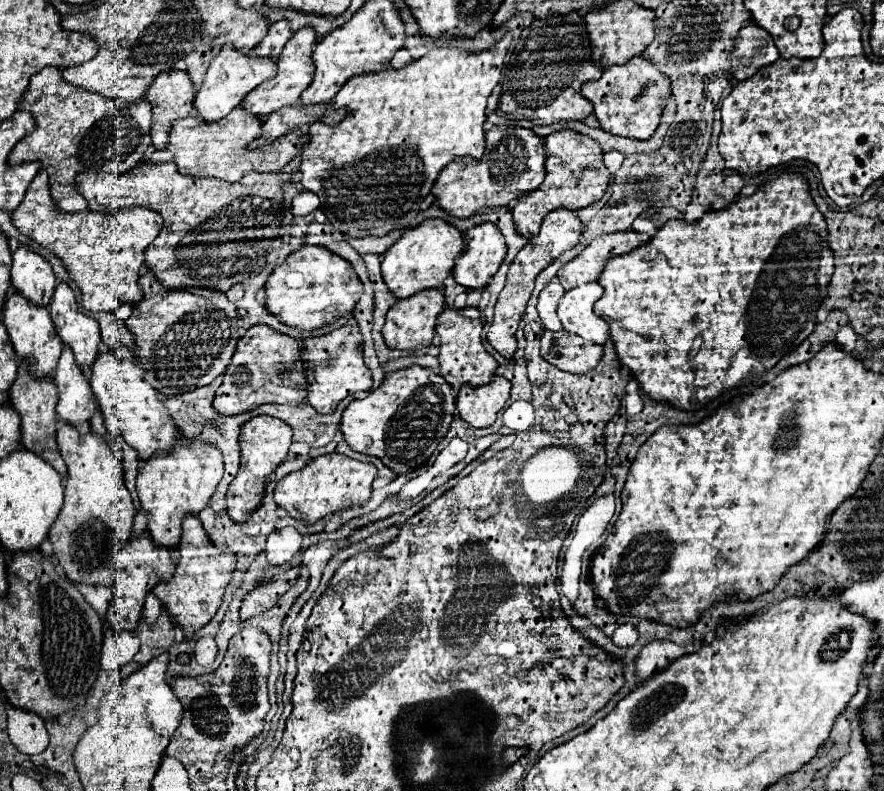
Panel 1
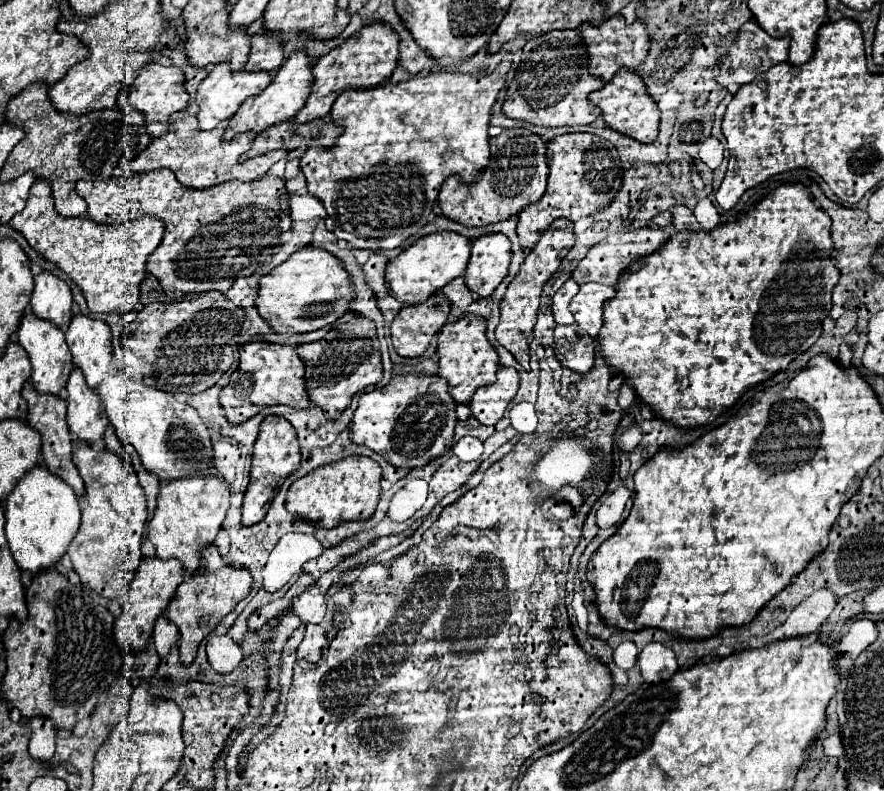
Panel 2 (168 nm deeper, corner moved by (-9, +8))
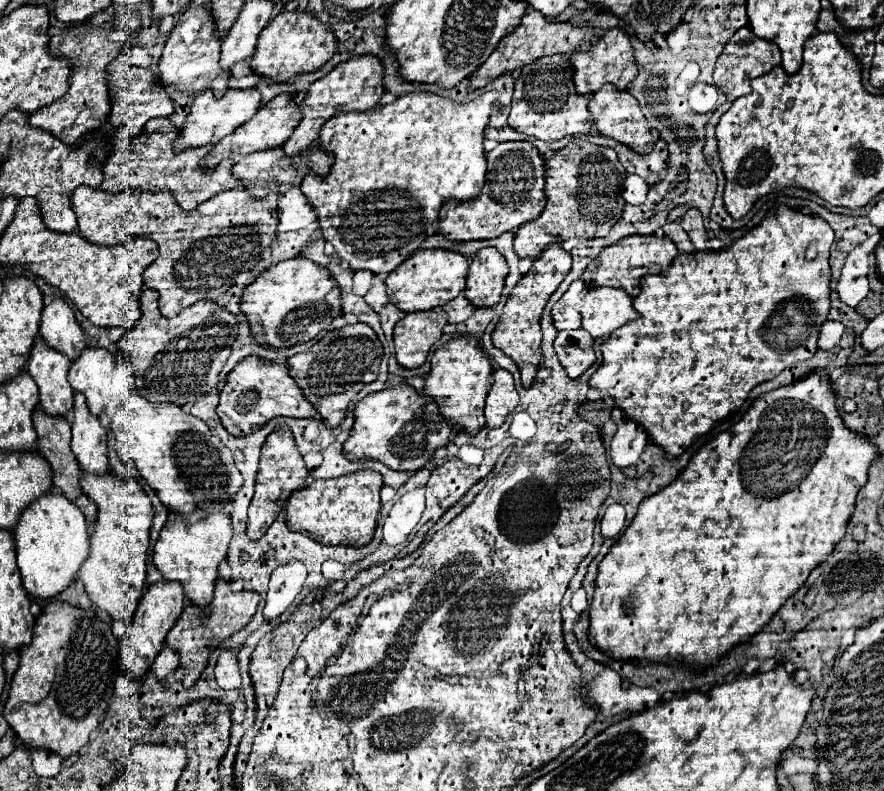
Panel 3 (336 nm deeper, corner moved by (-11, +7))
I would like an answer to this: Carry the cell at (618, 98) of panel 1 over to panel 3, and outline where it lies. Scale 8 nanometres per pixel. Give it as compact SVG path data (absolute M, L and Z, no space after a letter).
M604 84L588 102L588 110L594 118L594 126L598 130L598 134L606 136L606 138L614 138L624 146L630 146L634 152L638 154L648 154L654 146L652 142L652 134L648 128L648 122L640 110L640 104L636 102L636 98L632 98L630 92L620 92L616 90L616 86L608 86Z

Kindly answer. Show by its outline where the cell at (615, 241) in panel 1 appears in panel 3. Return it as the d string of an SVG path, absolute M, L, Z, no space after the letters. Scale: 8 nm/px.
M626 236L614 246L604 248L604 252L594 258L584 272L582 280L588 286L610 286L610 288L620 288L628 292L632 298L640 294L640 278L648 274L662 274L668 270L672 260L678 256L676 244L670 238L658 238L658 236Z

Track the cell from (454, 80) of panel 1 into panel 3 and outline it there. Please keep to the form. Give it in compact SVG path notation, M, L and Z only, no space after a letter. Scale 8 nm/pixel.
M416 92L416 94L406 94L402 98L396 98L392 104L382 106L372 110L372 114L336 114L336 118L330 118L322 130L320 130L320 148L326 154L334 156L334 164L330 168L328 178L312 178L312 174L308 174L308 178L304 178L304 182L300 184L302 194L306 196L308 204L314 208L324 240L328 240L334 248L340 260L344 260L350 270L358 272L358 270L370 270L372 274L388 274L392 272L396 266L400 266L408 256L414 254L414 250L418 250L422 246L422 242L426 240L426 230L428 226L438 218L440 208L444 206L444 202L448 200L456 200L456 202L468 202L480 196L480 190L484 186L484 176L486 176L486 154L482 148L484 142L484 128L488 124L490 118L490 108L494 104L494 100L498 98L498 92L486 92L480 98L468 102L468 104L460 104L454 100L446 100L446 98L438 98L434 94L426 94L426 92Z

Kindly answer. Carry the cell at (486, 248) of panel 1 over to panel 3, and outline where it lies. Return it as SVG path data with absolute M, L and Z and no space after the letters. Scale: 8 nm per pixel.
M492 248L480 250L468 270L464 296L474 308L490 308L500 300L504 278L508 274L508 264L502 254Z

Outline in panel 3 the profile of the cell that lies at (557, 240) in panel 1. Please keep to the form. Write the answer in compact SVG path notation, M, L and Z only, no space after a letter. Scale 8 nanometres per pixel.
M560 244L548 246L548 250L544 250L540 254L540 258L534 260L530 272L518 282L518 286L512 288L508 302L504 306L504 312L496 324L496 330L492 332L492 344L516 362L518 370L522 374L522 386L524 388L532 386L536 372L538 372L538 366L540 366L540 360L542 360L542 350L540 350L540 344L542 344L542 332L540 332L542 310L544 310L548 298L556 292L556 288L560 286L560 282L568 274L570 266L572 266L572 258L568 252L564 252L560 248Z

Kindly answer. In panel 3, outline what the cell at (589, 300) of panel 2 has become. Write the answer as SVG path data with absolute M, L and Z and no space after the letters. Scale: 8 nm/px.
M596 286L588 290L580 308L582 328L592 338L608 338L616 328L638 318L632 298L624 290Z

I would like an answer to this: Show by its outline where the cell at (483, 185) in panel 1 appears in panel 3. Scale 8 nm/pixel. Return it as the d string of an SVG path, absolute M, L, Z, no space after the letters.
M502 142L486 154L488 172L480 198L470 202L446 202L440 210L438 230L450 242L488 240L536 220L546 206L544 158L530 142Z

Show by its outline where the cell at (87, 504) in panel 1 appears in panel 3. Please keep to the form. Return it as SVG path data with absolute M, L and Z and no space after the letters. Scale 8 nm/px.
M112 472L102 474L100 478L96 478L96 474L82 474L80 486L98 506L98 518L94 534L90 536L90 556L80 568L78 578L98 610L106 612L112 620L124 620L130 626L146 588L146 560L154 518L152 504L140 484Z

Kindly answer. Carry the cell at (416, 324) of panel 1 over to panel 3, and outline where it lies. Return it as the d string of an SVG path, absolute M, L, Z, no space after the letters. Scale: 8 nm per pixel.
M442 308L428 310L428 314L406 314L394 330L396 360L402 368L420 368L436 340L446 326L446 312Z

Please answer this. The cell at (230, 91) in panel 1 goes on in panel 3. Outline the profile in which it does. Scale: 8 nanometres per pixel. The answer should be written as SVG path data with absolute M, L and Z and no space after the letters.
M206 90L204 94L198 94L190 114L186 116L182 128L180 128L180 136L174 142L174 150L186 150L186 148L198 148L198 146L206 146L206 144L218 144L224 136L232 134L238 126L242 126L244 122L248 122L256 110L260 108L260 94L258 90L228 90L220 100L214 98L212 90Z

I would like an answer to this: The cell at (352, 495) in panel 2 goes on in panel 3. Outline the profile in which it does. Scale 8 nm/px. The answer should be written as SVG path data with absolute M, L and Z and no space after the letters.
M372 470L348 474L344 478L330 478L330 480L316 480L310 486L296 490L286 502L286 524L290 530L306 534L308 538L330 544L330 546L366 546L376 530L376 516L380 512L380 490L382 490L382 478L380 474Z

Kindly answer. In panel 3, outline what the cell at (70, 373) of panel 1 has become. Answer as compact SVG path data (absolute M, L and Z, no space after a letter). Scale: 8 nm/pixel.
M82 394L74 396L72 452L84 472L90 472L90 474L108 472L106 430L100 426L98 418L88 412L86 398Z

